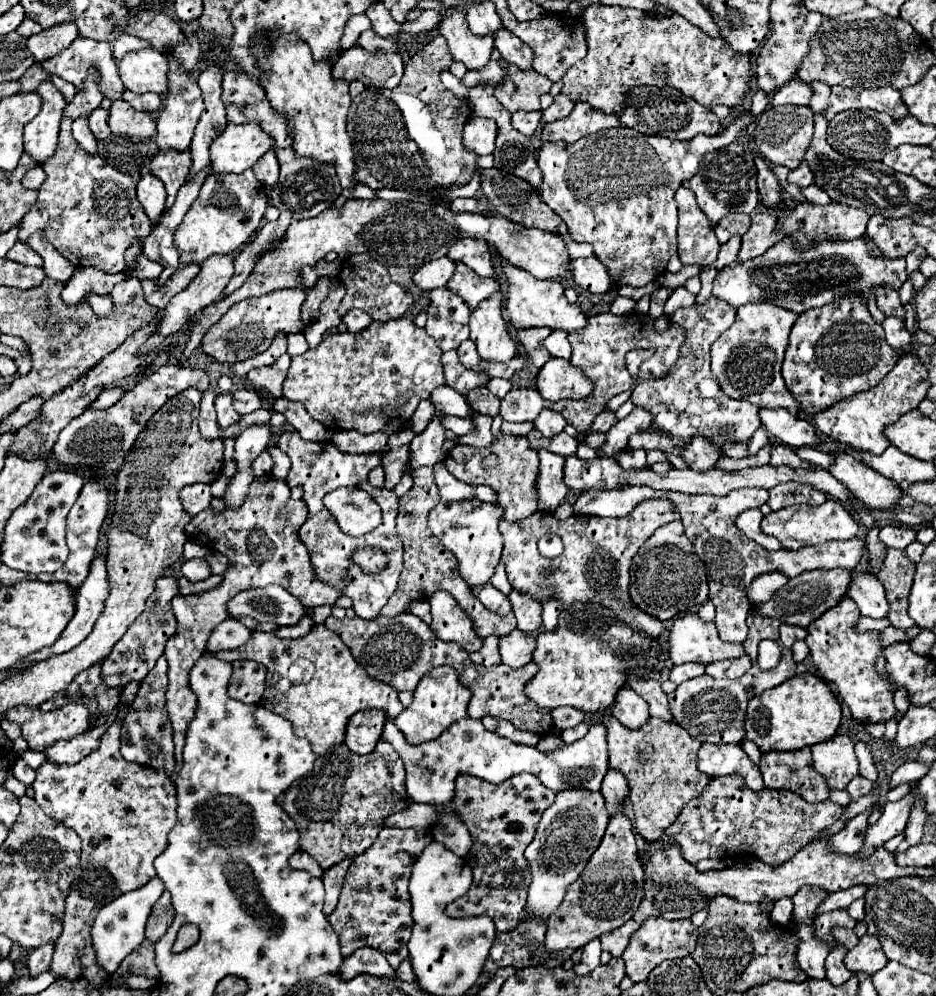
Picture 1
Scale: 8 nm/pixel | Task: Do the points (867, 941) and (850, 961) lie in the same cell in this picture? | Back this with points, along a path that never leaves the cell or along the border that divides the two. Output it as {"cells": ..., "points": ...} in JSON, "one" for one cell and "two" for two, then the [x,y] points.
{"cells":"one","points":[[859,949]]}

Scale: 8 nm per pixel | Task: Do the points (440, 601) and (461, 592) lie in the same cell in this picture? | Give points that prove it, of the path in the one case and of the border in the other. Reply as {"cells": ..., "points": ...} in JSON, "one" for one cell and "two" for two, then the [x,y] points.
{"cells":"two","points":[[428,600],[437,590],[445,589],[461,605],[461,608],[464,608],[465,612],[472,617],[476,631],[484,637]]}

